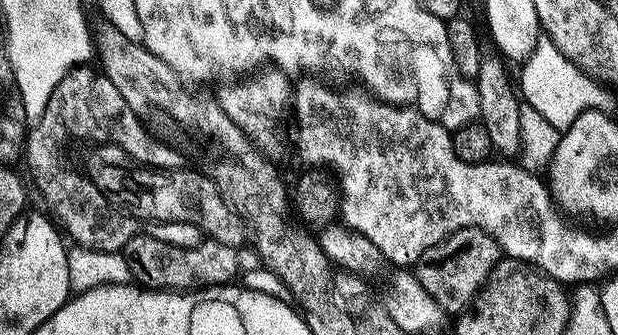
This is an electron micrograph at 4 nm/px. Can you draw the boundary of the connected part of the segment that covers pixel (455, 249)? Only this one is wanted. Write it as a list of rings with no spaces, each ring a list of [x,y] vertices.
[[[469,226],[449,234],[443,242],[428,248],[418,257],[418,282],[424,288],[424,292],[428,292],[428,296],[432,296],[436,304],[440,304],[443,312],[461,312],[473,302],[478,291],[482,289],[499,257],[498,241],[491,234],[477,230],[475,226]]]

